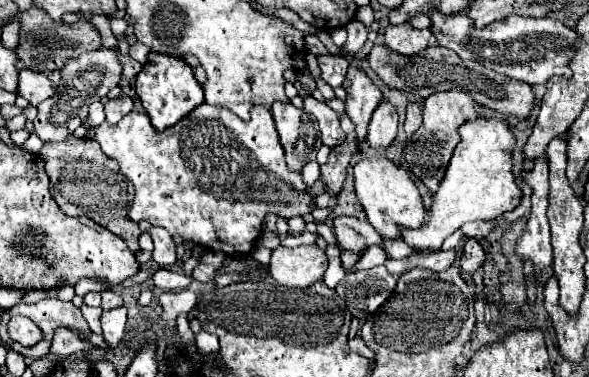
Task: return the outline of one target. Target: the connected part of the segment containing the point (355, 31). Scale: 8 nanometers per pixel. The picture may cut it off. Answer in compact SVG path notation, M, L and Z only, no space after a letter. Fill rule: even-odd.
M374 20L372 22L372 26L364 26L362 22L348 22L346 24L346 30L348 30L348 40L346 40L346 44L344 44L344 48L346 50L350 50L350 52L356 52L356 50L360 50L362 48L362 44L366 42L366 38L368 38L368 32L370 30L378 30L380 28L380 24Z

